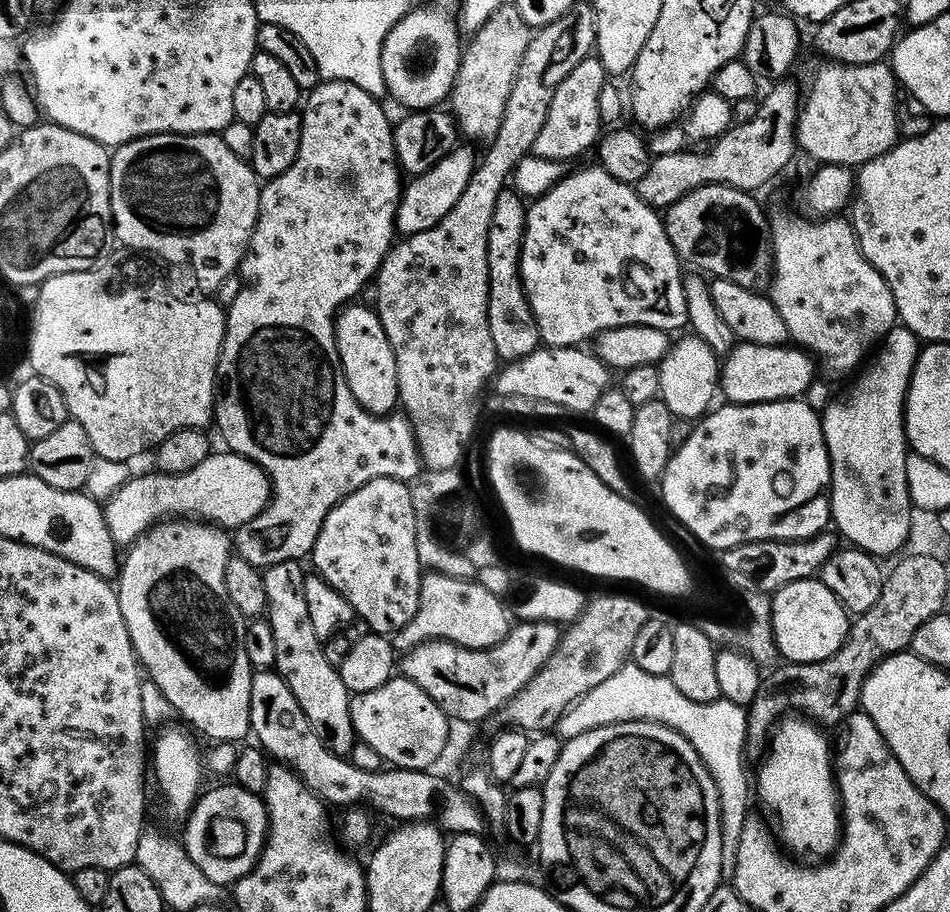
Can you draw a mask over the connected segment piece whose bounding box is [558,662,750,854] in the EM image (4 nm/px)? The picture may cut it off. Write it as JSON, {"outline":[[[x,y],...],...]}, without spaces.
{"outline":[[[628,662],[625,663],[622,670],[618,670],[618,674],[610,674],[610,678],[606,678],[606,682],[601,682],[599,686],[594,686],[594,690],[579,696],[560,716],[558,732],[564,740],[573,740],[578,734],[591,728],[601,728],[607,724],[630,722],[631,720],[649,720],[658,722],[662,726],[670,726],[678,734],[682,734],[682,738],[686,738],[686,742],[690,742],[690,746],[694,746],[694,750],[698,750],[698,758],[702,758],[702,762],[708,767],[708,773],[714,778],[714,786],[718,790],[724,851],[728,854],[735,853],[740,831],[749,815],[750,772],[748,776],[747,770],[744,769],[744,752],[746,753],[748,742],[748,714],[745,705],[735,704],[723,698],[709,704],[694,702],[694,698],[686,698],[686,694],[682,694],[682,690],[678,690],[678,686],[674,686],[674,682],[669,676],[646,674],[646,670],[642,670],[637,664]]]}

